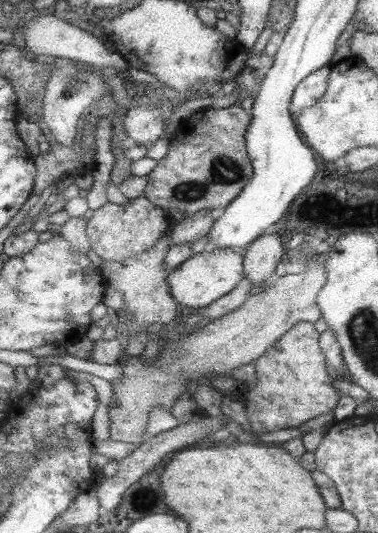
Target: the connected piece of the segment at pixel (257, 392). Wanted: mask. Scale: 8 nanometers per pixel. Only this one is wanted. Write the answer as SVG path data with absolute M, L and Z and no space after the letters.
M300 322L256 362L258 382L254 386L249 389L246 381L236 379L238 387L231 394L222 391L225 397L236 397L237 401L246 405L249 417L242 428L247 433L272 433L302 427L320 415L335 411L342 393L336 389L328 373L322 338L314 323Z

